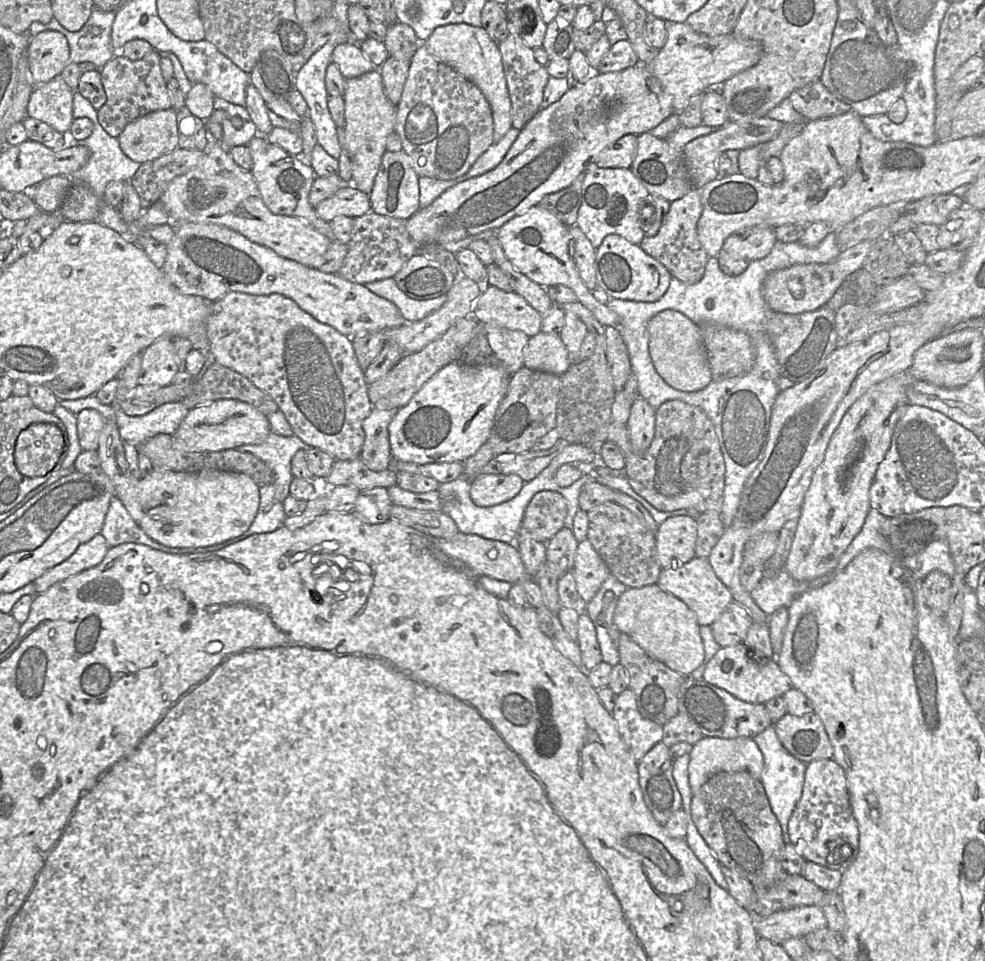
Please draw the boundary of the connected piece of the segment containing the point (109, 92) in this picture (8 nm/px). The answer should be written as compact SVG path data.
M153 50L142 59L132 61L118 52L99 69L106 101L97 110L97 117L110 136L117 138L127 124L143 115L172 108L171 95L162 76L161 55Z

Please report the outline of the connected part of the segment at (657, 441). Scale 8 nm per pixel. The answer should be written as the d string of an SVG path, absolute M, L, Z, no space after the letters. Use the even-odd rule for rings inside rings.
M681 400L664 402L655 413L655 434L648 449L636 453L626 424L612 421L607 441L616 443L625 458L624 475L632 489L662 512L695 509L721 512L724 494L725 463L714 425L697 406Z

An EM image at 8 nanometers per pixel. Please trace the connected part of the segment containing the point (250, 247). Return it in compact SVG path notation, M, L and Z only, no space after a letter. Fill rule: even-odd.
M192 222L170 225L174 225L174 236L167 245L162 270L182 294L217 301L229 292L278 293L295 301L317 321L348 337L398 328L407 322L392 302L372 293L364 285L350 282L337 273L324 273L283 258L227 227Z

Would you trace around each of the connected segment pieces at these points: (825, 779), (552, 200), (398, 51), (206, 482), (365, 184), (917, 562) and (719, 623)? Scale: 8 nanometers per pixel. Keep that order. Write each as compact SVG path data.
M833 759L806 764L801 798L788 823L790 844L806 861L843 871L856 858L859 846L858 825L849 801L845 772Z
M586 171L567 188L543 197L538 206L548 210L568 227L577 222L578 211L582 204L582 186Z
M395 22L388 25L384 43L390 57L411 61L421 41L410 26Z
M115 419L106 420L99 438L98 455L101 470L113 483L115 495L137 525L154 541L172 548L205 547L219 544L244 534L252 524L259 508L259 486L240 472L203 470L177 472L154 468L144 478L135 478L128 472L123 440Z
M380 70L346 80L345 92L346 148L352 163L352 185L368 196L373 188L383 154L387 151L386 142L390 134L395 133L397 105L392 104L385 95Z
M943 540L933 541L918 553L900 557L900 560L916 579L923 580L933 570L939 570L951 579L955 574L949 547Z
M732 601L711 628L715 641L725 648L743 643L753 623L748 611Z

